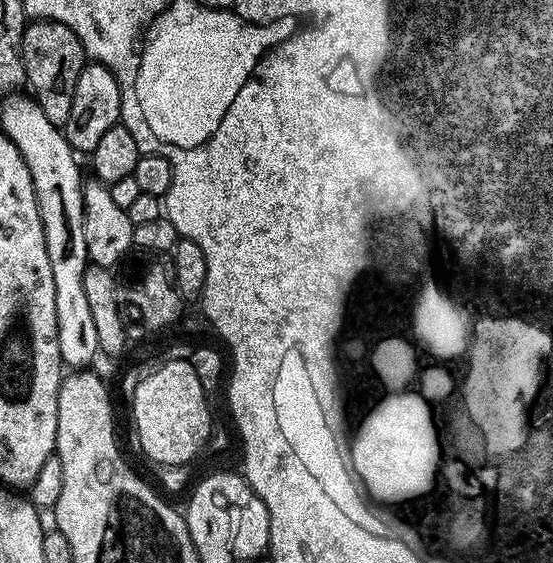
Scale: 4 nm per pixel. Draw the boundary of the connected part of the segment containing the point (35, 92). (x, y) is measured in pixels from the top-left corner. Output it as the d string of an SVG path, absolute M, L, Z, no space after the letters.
M35 19L27 22L22 34L22 60L26 70L29 94L40 105L44 117L59 129L65 128L68 117L72 117L72 97L76 93L76 81L88 62L80 37L68 29L68 25L55 19Z

